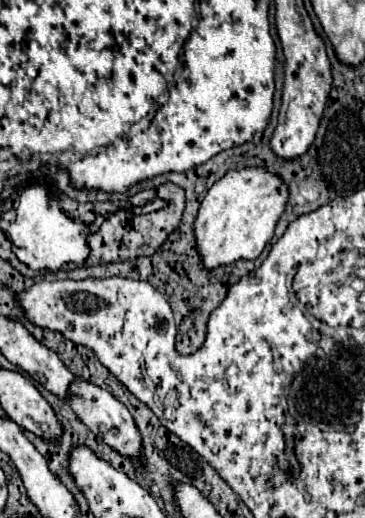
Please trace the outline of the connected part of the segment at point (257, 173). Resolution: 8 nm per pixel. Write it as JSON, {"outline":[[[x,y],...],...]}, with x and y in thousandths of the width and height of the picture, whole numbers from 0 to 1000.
{"outline":[[[723,320],[625,328],[559,378],[532,429],[542,486],[559,517],[636,510],[647,502],[701,502],[751,456],[762,421],[789,390],[784,351]]]}

